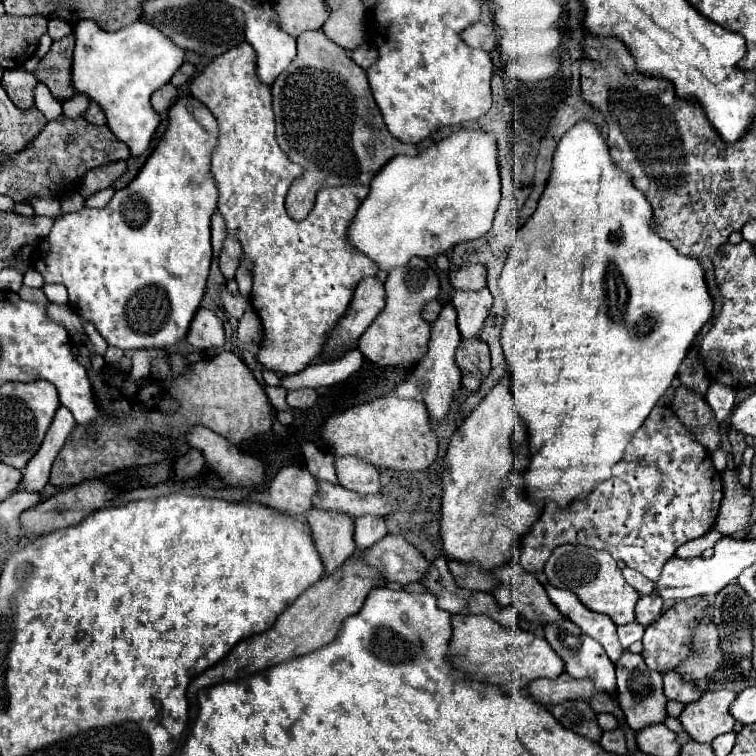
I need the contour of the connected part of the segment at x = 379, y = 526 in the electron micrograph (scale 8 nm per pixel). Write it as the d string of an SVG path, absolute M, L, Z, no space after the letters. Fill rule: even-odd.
M364 515L354 521L354 541L358 547L372 547L376 541L386 537L388 529L382 517Z

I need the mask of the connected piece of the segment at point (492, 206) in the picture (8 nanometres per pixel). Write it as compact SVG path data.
M458 129L434 145L434 151L436 155L430 155L430 149L426 149L416 157L398 155L390 159L376 179L372 179L370 195L360 205L360 211L348 229L350 243L374 259L384 271L408 263L414 255L440 255L456 243L478 239L492 227L492 219L500 203L500 165L494 133L486 129Z

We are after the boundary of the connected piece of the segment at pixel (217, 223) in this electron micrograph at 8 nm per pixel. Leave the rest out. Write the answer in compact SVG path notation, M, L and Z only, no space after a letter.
M214 211L214 215L212 215L212 249L214 249L216 257L220 253L224 239L226 239L226 223L224 223L220 211Z

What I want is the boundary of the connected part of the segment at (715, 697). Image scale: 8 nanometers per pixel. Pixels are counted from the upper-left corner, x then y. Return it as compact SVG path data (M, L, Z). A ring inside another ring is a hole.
M708 691L700 701L686 705L680 723L694 741L712 743L718 735L732 731L736 719L730 713L730 705L734 699L734 691Z

